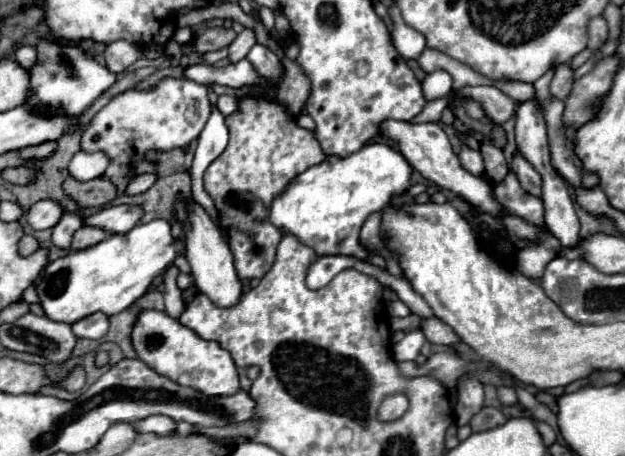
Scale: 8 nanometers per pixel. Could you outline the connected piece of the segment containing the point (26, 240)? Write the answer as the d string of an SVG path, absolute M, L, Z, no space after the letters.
M25 234L25 236L21 238L21 242L19 242L19 254L21 254L21 256L33 254L37 248L39 248L39 242L37 242L31 234Z

